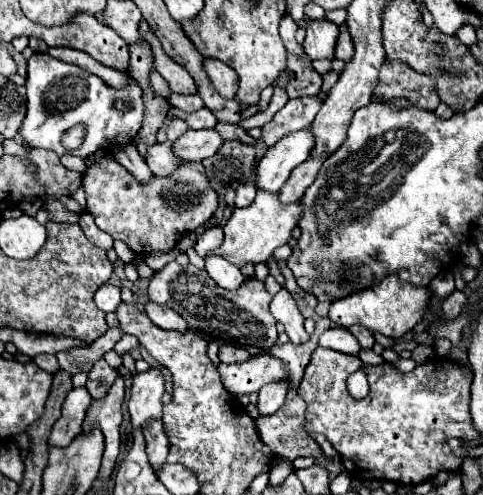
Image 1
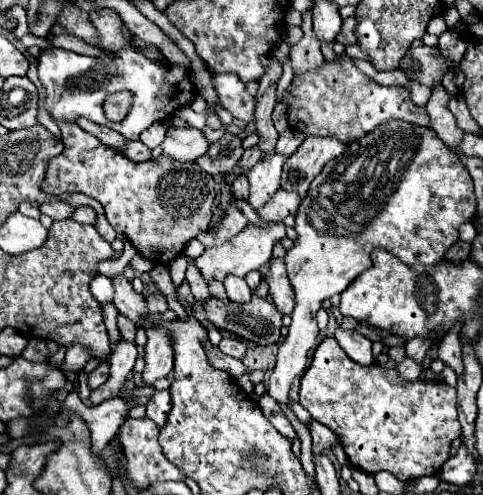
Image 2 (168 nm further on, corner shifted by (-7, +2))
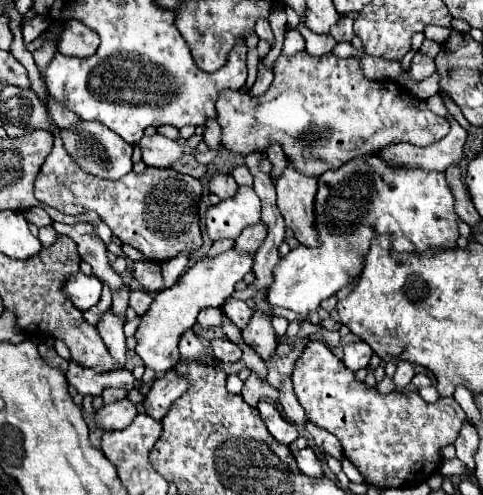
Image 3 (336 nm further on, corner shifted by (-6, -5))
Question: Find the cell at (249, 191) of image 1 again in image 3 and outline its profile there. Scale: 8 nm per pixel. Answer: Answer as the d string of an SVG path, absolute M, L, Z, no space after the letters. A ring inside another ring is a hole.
M216 174L210 180L210 192L220 196L222 200L232 198L236 194L236 190L238 190L238 182L230 174Z

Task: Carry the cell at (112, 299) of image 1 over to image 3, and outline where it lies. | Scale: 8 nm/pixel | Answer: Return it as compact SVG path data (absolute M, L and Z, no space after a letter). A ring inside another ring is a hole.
M78 272L70 276L70 282L66 282L66 292L76 308L88 310L100 302L102 282L94 276L84 276L82 272Z

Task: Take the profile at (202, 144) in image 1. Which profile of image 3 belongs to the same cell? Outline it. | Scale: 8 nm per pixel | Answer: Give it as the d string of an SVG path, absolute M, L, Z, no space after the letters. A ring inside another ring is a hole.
M154 134L154 136L144 136L140 140L142 146L142 160L146 166L156 166L156 168L170 168L182 154L182 146L176 140L170 140L166 136Z

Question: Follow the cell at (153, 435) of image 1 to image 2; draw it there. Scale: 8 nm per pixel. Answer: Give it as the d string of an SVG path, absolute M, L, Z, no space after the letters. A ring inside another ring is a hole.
M169 389L155 391L151 395L151 399L147 401L147 417L153 419L159 427L163 427L165 421L167 421L169 411L171 411L171 395L169 395Z

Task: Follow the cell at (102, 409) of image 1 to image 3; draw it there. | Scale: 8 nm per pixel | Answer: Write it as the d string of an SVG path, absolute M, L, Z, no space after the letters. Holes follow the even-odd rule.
M108 310L102 316L102 320L98 322L98 326L96 326L98 332L100 332L100 336L102 336L102 340L106 342L108 350L110 350L112 358L120 364L120 368L124 368L124 364L126 364L126 352L128 352L122 326L124 326L124 322L118 316L114 316L112 310Z

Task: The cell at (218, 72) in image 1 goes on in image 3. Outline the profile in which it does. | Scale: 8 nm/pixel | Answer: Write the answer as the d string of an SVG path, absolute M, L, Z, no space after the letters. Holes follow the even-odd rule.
M300 52L288 58L280 56L272 70L274 84L260 98L250 98L244 90L224 90L216 100L222 144L234 152L266 150L276 140L300 172L322 176L326 170L390 144L434 144L450 130L448 120L432 114L424 100L418 100L416 108L416 98L402 86L368 80L354 58L336 58L334 54L314 58Z

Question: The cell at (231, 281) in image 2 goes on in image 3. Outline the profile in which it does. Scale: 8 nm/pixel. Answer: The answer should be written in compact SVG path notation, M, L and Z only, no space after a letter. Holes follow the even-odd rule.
M228 298L222 306L222 310L226 312L226 316L238 326L238 328L244 328L252 316L252 308L248 308L248 304L244 300L238 300L238 298Z

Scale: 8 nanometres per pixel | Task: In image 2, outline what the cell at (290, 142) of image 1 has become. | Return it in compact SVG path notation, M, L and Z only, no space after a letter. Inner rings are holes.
M273 155L265 161L259 161L249 173L249 195L247 195L247 203L253 209L259 209L267 203L267 199L271 199L271 195L279 189L279 179L281 179L281 169L283 163L287 161L287 157L283 155Z

